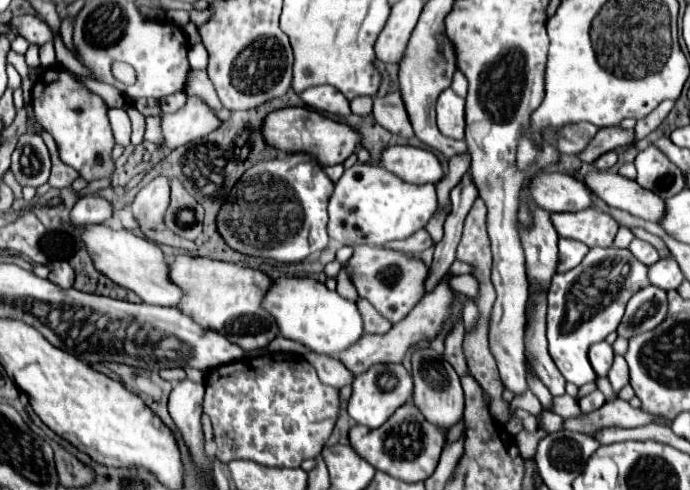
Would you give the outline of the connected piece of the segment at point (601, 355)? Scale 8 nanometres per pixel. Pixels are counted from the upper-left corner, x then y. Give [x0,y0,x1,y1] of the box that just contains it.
[589,341,613,377]

